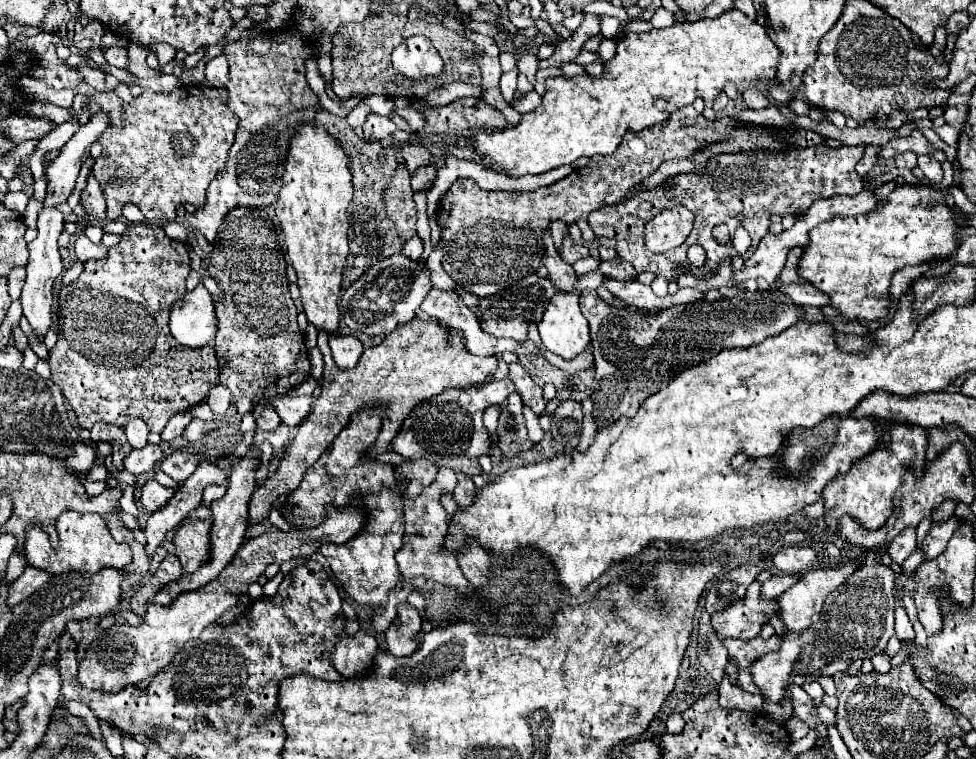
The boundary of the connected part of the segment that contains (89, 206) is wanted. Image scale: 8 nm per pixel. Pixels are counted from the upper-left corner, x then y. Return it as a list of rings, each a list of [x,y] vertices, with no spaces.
[[[92,172],[86,178],[86,188],[80,194],[80,204],[86,208],[86,212],[94,214],[96,218],[104,218],[104,210],[106,210],[104,192],[102,192],[102,186],[100,186],[100,182],[96,182]]]

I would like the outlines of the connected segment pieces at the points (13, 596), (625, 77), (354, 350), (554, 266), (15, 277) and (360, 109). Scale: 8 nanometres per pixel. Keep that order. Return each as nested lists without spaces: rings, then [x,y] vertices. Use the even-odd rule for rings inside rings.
[[[26,566],[22,576],[10,584],[10,594],[8,594],[8,604],[16,606],[36,590],[40,590],[44,584],[48,584],[48,578],[52,578],[44,570],[36,570],[32,566]]]
[[[740,10],[724,12],[718,18],[702,18],[696,22],[674,24],[664,30],[654,28],[650,30],[650,34],[626,34],[624,40],[618,40],[616,56],[606,62],[606,74],[602,78],[548,78],[542,104],[536,110],[522,114],[520,122],[514,128],[500,128],[492,132],[478,130],[476,136],[470,138],[470,142],[482,156],[482,166],[498,174],[506,174],[510,178],[542,174],[552,168],[572,164],[580,156],[590,158],[594,154],[612,154],[622,142],[626,128],[640,132],[642,128],[666,122],[674,110],[692,104],[696,98],[702,98],[704,102],[714,100],[728,82],[736,84],[738,88],[764,88],[770,82],[776,82],[774,60],[776,48],[774,42],[768,38],[766,26],[748,18]]]
[[[330,336],[330,348],[332,348],[332,358],[340,370],[354,368],[358,358],[364,352],[362,342],[356,336]]]
[[[550,234],[544,236],[544,248],[546,248],[546,256],[544,256],[544,266],[548,268],[548,278],[554,282],[554,286],[562,292],[568,292],[576,286],[578,282],[578,274],[574,272],[574,268],[570,264],[566,264],[558,250],[552,244]]]
[[[20,266],[20,268],[12,270],[12,272],[10,272],[10,276],[8,276],[10,296],[12,296],[14,300],[16,300],[16,298],[20,298],[20,290],[22,290],[22,284],[24,284],[24,274],[26,274],[26,270],[24,270],[24,266]]]
[[[360,104],[360,106],[356,106],[348,116],[346,116],[346,122],[352,126],[352,128],[356,128],[356,126],[362,126],[364,124],[364,120],[366,120],[366,116],[370,114],[372,110],[368,108],[368,106],[364,106],[364,104]]]

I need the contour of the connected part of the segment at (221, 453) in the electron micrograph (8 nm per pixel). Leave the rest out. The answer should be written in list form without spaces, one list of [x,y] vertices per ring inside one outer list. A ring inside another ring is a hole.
[[[246,414],[240,420],[202,422],[194,418],[182,436],[202,462],[210,460],[216,464],[244,458],[244,454],[250,450],[254,432],[254,416]]]

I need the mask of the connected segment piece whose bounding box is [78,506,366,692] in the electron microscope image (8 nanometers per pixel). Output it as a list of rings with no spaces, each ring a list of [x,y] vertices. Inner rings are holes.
[[[328,506],[326,520],[310,530],[290,530],[290,532],[266,532],[256,538],[250,538],[242,544],[234,560],[220,572],[218,578],[208,582],[206,586],[180,594],[180,598],[170,606],[156,606],[148,604],[148,610],[142,618],[140,626],[126,626],[126,624],[114,624],[108,630],[100,632],[88,646],[86,658],[78,666],[78,682],[86,688],[94,690],[110,690],[110,692],[120,692],[126,686],[138,684],[146,680],[148,676],[154,676],[160,672],[174,654],[192,638],[196,638],[206,626],[216,622],[228,608],[236,606],[240,600],[240,594],[248,590],[250,584],[254,584],[266,570],[268,564],[282,564],[294,558],[306,558],[314,552],[324,542],[334,542],[334,544],[344,544],[348,542],[354,534],[360,532],[366,516],[362,510],[354,506],[344,506],[336,510],[334,506]]]

